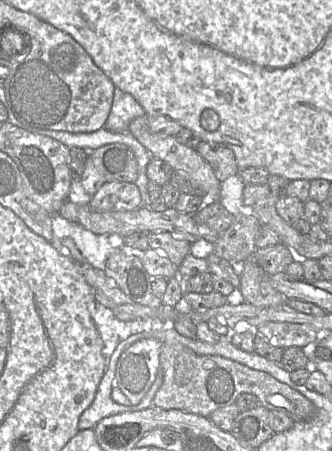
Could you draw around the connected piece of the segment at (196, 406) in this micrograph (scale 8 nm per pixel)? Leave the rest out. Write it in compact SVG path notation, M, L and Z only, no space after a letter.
M164 343L162 345L160 366L163 370L163 383L153 399L153 406L160 409L177 409L209 418L217 409L235 404L241 394L250 393L255 395L259 399L260 404L266 409L284 413L295 422L310 421L316 413L316 406L309 399L300 392L290 388L287 384L278 381L270 374L251 369L222 356L198 355L180 343Z

